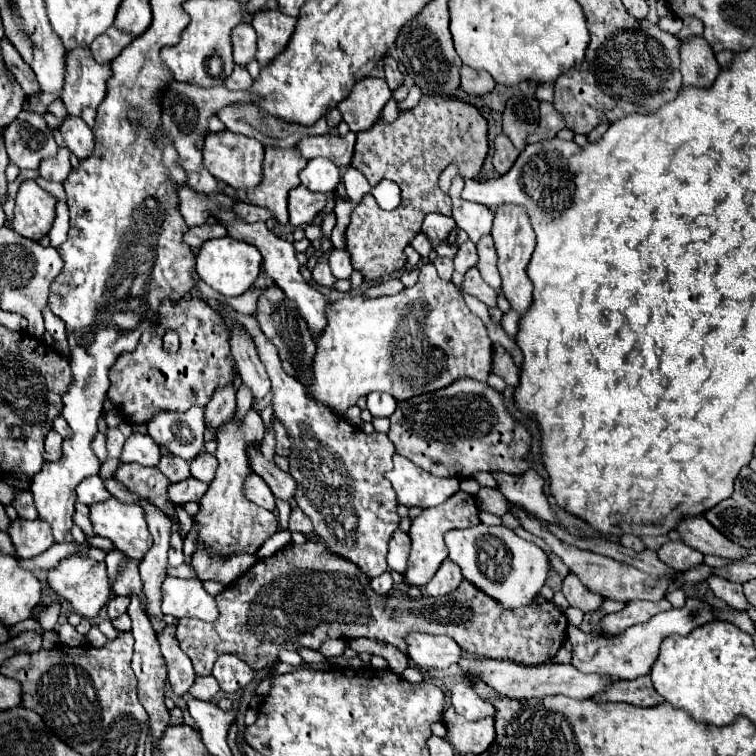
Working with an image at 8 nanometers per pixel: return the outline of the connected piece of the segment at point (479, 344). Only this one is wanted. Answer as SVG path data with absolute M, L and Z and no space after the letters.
M423 265L419 271L419 281L397 295L377 299L351 295L335 301L329 307L329 327L325 327L325 333L315 339L315 345L315 375L309 395L323 405L331 405L331 409L339 415L355 405L361 395L373 391L385 391L397 401L405 401L415 395L443 389L459 377L471 377L485 383L491 375L493 363L493 343L487 335L485 323L467 309L453 281L443 281L431 265Z

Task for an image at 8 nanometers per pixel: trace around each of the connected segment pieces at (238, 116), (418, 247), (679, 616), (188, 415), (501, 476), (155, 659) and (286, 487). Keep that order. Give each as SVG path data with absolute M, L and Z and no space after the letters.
M227 105L217 115L225 127L233 133L253 137L267 145L281 145L281 147L295 147L299 139L311 135L325 135L331 131L327 119L323 117L317 125L285 125L285 121L273 121L273 117L265 117L265 113L257 113L257 109L237 109L237 105Z
M422 232L419 233L417 237L415 237L415 241L413 241L411 245L413 245L413 248L421 255L430 254L432 252L432 246L430 241Z
M687 597L687 603L683 609L669 609L665 613L657 613L647 623L633 625L617 637L587 635L587 633L581 633L575 625L569 625L567 639L573 645L571 665L575 665L577 669L583 669L583 673L601 673L601 675L615 675L619 679L635 679L651 671L651 665L659 655L659 645L665 637L669 637L671 633L689 635L695 627L701 627L713 619L717 617L713 615L711 603L707 603L701 597Z
M191 407L185 413L159 411L147 423L147 429L157 445L169 449L173 455L191 461L203 451L205 409Z
M529 469L519 477L513 477L509 473L493 473L493 477L497 479L499 491L509 499L509 503L521 505L525 511L547 523L559 523L543 493L545 479L537 471Z
M131 595L131 603L129 603L129 611L127 615L131 617L133 621L133 637L135 637L135 653L133 653L133 673L137 675L137 681L139 681L139 701L141 705L145 707L145 711L149 713L149 723L151 723L151 731L153 731L153 737L159 737L167 725L169 725L169 711L163 703L163 693L165 693L165 683L167 683L167 669L165 669L165 661L163 661L163 655L159 651L159 641L157 641L157 633L153 631L151 627L151 621L147 619L145 611L141 609L141 599L137 595Z
M251 449L251 463L253 463L255 473L259 473L267 481L267 485L273 489L273 495L277 499L283 499L287 503L293 501L297 485L295 485L295 479L289 473L283 473L275 463L265 461L261 451Z

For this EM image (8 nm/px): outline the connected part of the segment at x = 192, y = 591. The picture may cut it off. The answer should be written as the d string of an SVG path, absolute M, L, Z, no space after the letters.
M167 575L161 587L163 593L163 613L181 617L195 617L201 621L217 619L215 599L203 589L199 579L177 579Z

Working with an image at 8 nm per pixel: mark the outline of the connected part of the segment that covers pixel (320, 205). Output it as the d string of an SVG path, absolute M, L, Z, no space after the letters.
M299 185L289 193L289 223L293 227L311 225L313 219L325 209L327 195L313 193L307 187Z

